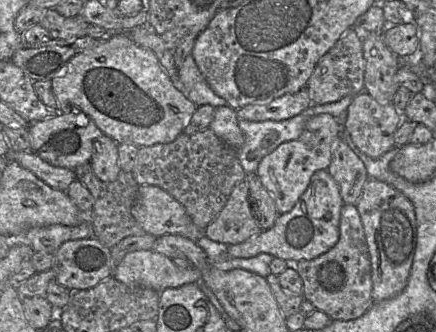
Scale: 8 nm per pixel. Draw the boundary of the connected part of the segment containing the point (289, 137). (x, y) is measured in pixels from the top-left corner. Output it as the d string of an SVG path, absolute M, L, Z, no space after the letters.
M348 95L340 99L339 101L328 104L311 104L302 113L286 120L267 120L262 122L239 120L239 127L244 134L245 140L242 147L239 150L237 150L237 152L241 165L246 174L256 173L256 170L261 160L266 155L273 152L280 144L298 139L304 131L307 121L311 117L319 114L330 114L337 118L343 111L347 110L348 106L353 100L353 97L354 96Z

